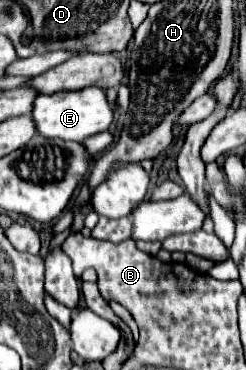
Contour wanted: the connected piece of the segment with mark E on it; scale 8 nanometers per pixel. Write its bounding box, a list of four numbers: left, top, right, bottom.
[31,87,113,143]

